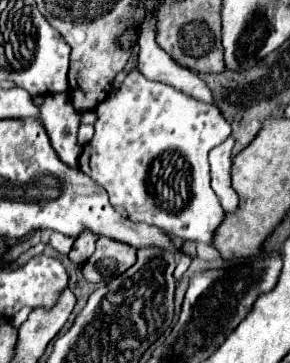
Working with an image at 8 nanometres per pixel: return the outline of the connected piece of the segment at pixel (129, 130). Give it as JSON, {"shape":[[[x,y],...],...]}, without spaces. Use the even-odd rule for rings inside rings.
{"shape":[[[132,67],[118,93],[96,107],[96,115],[96,133],[92,141],[84,145],[78,167],[108,191],[112,207],[124,209],[128,219],[136,223],[162,227],[170,235],[184,241],[196,239],[202,243],[212,243],[216,229],[222,225],[226,215],[210,187],[208,153],[224,143],[232,133],[230,123],[220,115],[220,111],[212,103],[194,99],[172,85],[150,81],[140,73],[138,67]]]}

